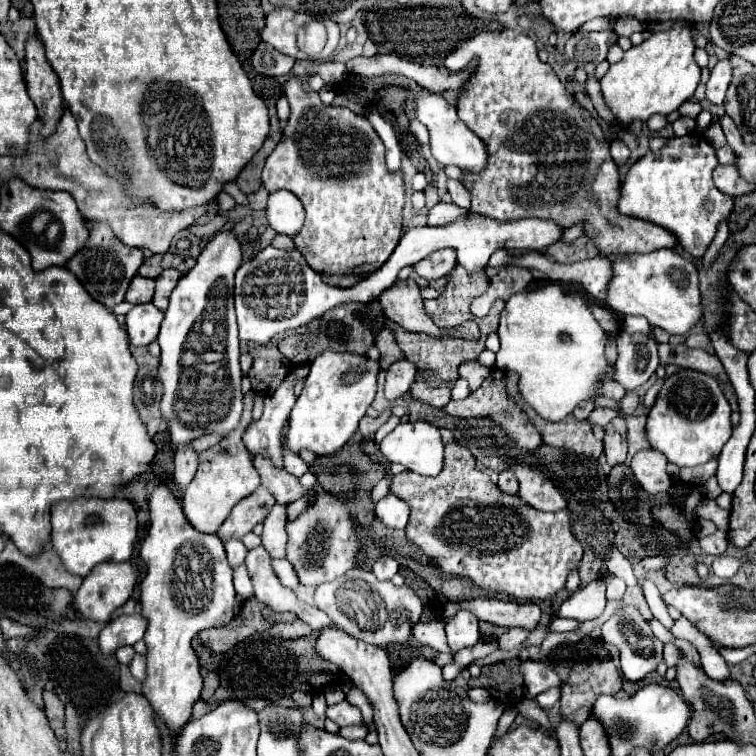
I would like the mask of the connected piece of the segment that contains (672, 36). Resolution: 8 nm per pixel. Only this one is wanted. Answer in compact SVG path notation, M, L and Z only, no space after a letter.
M678 18L670 30L650 34L642 44L632 46L624 52L624 58L616 64L610 64L606 76L600 80L602 94L610 110L618 116L624 124L612 126L614 138L620 138L620 132L630 126L632 120L646 122L652 114L670 114L672 110L680 108L682 102L690 100L698 82L700 82L700 66L694 60L694 36L692 36L692 22Z

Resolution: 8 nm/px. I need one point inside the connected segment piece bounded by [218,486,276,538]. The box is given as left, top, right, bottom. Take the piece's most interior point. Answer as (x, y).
(252, 510)

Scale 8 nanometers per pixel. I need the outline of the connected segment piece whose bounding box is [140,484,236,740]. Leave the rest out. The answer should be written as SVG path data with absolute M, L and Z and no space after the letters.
M160 484L150 496L150 530L142 542L140 558L144 562L144 576L140 584L140 606L142 614L148 618L148 628L144 634L144 642L148 646L148 670L146 680L142 684L142 692L154 708L156 716L164 720L168 726L172 740L184 730L184 726L192 718L192 706L200 700L202 692L202 674L198 654L192 648L192 638L206 630L228 624L234 618L234 602L236 590L232 586L232 568L226 560L226 552L222 540L216 534L202 534L194 530L182 512L182 504L178 496L164 484Z

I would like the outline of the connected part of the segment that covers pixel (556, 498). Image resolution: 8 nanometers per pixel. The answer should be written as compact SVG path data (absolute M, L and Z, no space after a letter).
M512 462L510 470L520 480L518 496L526 504L530 504L530 506L534 506L538 510L544 510L544 512L558 512L558 510L566 508L566 500L562 498L558 488L550 480L546 480L536 468Z

